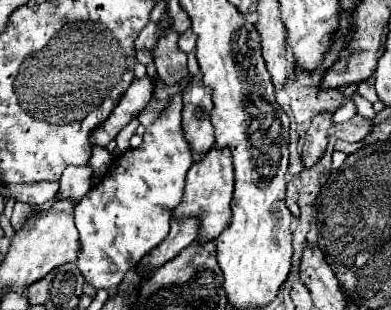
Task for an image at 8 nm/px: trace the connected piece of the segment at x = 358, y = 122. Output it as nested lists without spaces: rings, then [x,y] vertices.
[[[356,115],[356,117],[352,117],[352,119],[346,121],[346,123],[334,125],[334,127],[332,127],[332,133],[334,133],[338,139],[342,139],[342,141],[350,141],[350,143],[352,143],[352,141],[362,141],[362,139],[370,133],[370,129],[372,129],[372,121]]]

